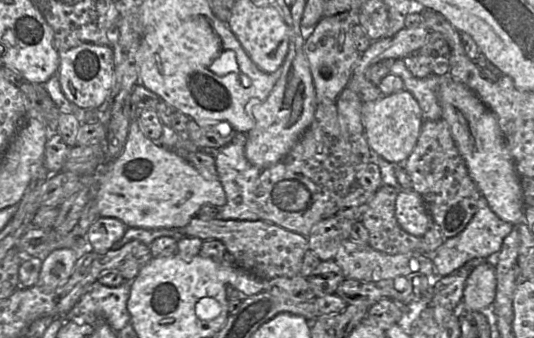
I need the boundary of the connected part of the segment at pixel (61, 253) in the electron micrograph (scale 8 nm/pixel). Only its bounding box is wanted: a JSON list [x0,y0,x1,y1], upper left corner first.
[36,248,80,288]

